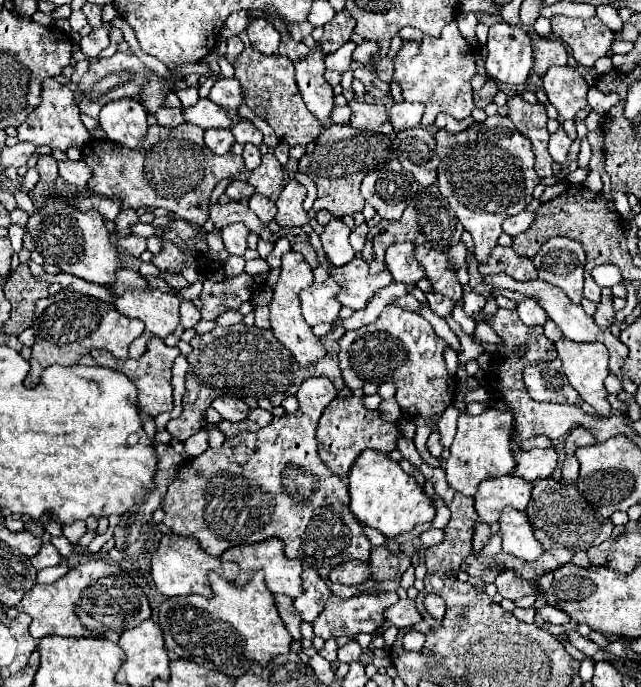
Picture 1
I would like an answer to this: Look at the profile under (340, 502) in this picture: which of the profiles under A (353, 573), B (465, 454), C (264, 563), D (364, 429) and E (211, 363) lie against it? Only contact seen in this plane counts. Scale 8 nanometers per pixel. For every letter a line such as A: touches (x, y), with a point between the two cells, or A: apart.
A: touches (348, 561)
B: apart
C: touches (266, 539)
D: touches (317, 443)
E: touches (317, 377)

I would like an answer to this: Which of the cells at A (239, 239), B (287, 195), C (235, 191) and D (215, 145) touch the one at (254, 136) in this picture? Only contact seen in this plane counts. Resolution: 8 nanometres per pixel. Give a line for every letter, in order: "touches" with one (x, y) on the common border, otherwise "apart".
A: apart
B: apart
C: apart
D: touches (233, 135)

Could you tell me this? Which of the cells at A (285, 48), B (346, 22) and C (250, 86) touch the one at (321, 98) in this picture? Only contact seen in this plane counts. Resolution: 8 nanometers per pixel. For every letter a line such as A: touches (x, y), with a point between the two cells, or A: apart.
A: touches (303, 58)
B: touches (321, 48)
C: touches (303, 100)

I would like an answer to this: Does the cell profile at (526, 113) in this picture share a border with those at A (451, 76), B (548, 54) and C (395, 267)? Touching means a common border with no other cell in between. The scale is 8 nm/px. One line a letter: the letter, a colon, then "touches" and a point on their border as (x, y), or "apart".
A: apart
B: apart
C: apart

